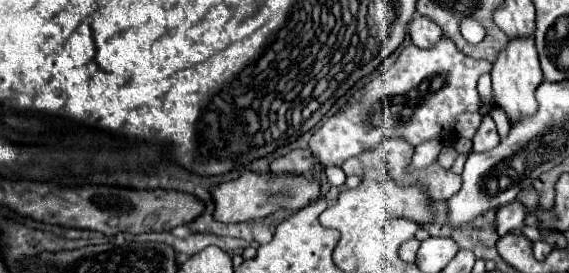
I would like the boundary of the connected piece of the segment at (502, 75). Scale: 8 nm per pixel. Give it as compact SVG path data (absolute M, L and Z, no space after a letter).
M529 37L509 39L507 47L499 53L497 61L493 63L491 79L493 79L493 101L497 107L505 109L509 121L517 121L523 115L533 115L537 111L535 89L539 87L539 83L543 83L543 71L539 67L535 41Z

